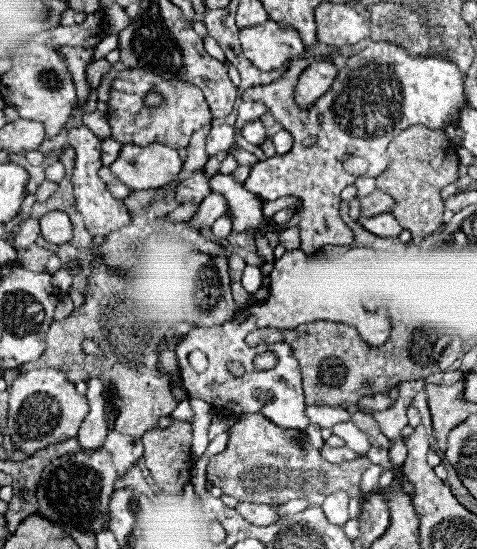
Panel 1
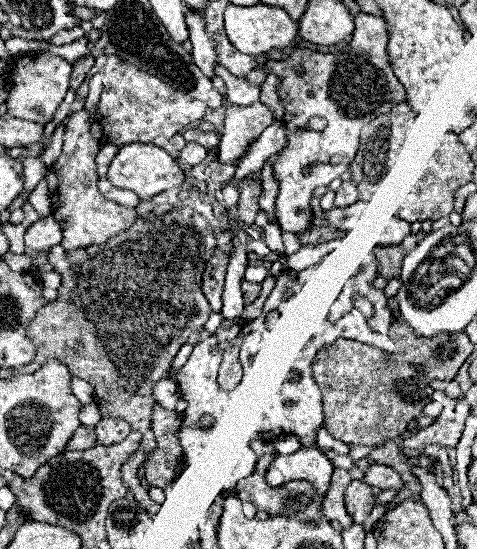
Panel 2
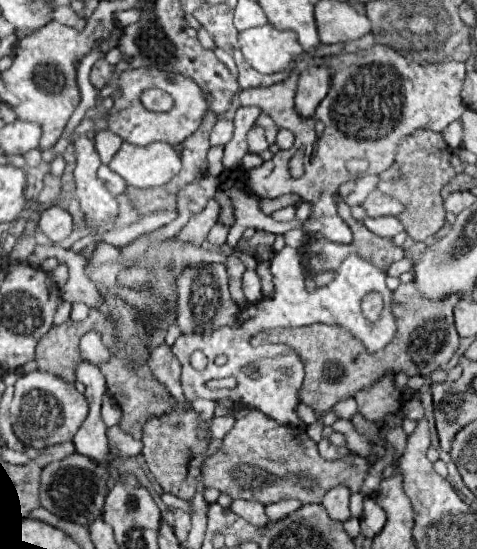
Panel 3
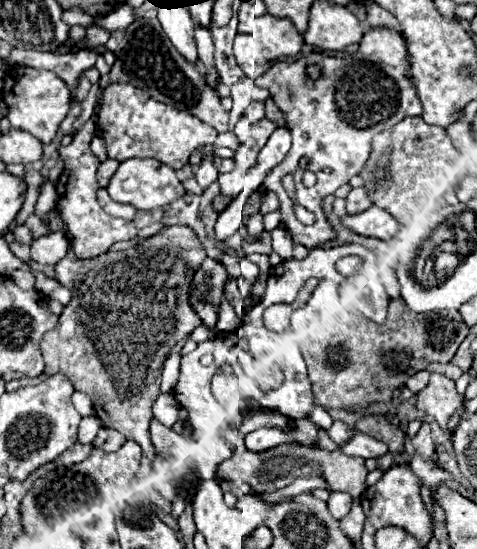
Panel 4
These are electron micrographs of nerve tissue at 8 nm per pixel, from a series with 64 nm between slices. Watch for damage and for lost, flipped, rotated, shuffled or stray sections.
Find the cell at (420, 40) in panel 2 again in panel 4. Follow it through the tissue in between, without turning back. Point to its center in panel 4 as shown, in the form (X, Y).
(438, 48)

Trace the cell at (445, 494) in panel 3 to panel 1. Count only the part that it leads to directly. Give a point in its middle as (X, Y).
(459, 545)

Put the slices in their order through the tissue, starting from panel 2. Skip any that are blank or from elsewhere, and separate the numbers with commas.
2, 4, 1, 3

